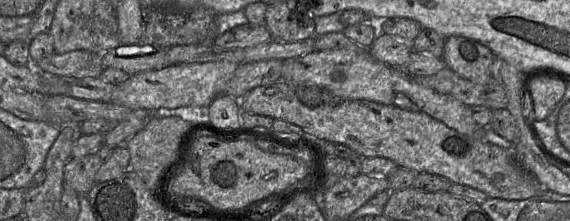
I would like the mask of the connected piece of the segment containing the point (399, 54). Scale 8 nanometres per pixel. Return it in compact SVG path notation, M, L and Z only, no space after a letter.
M379 33L369 48L369 52L379 62L403 69L413 52L413 42Z

